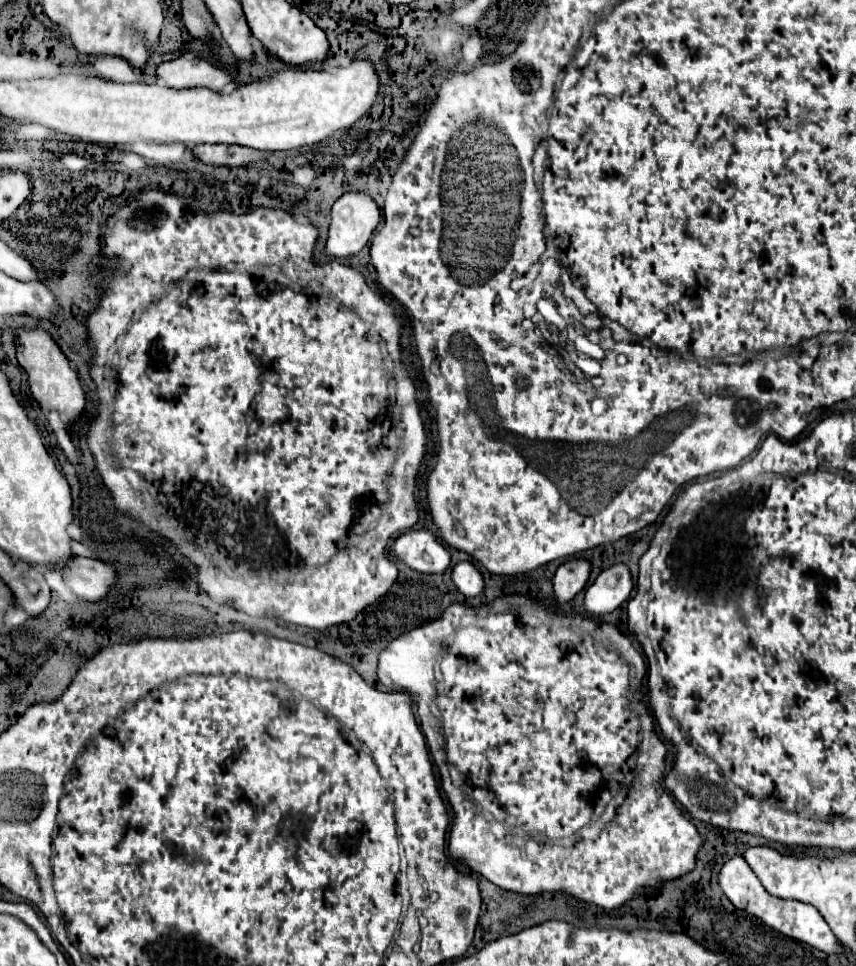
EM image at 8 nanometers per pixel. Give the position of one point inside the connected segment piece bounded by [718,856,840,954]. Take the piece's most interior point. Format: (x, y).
(794, 919)

